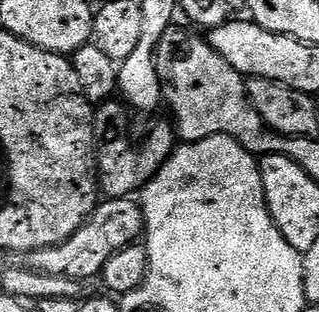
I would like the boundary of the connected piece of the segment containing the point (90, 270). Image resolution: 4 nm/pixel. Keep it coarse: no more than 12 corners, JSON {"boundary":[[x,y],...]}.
{"boundary":[[133,197],[99,201],[58,246],[28,251],[48,276],[97,279],[116,252],[143,237]]}

